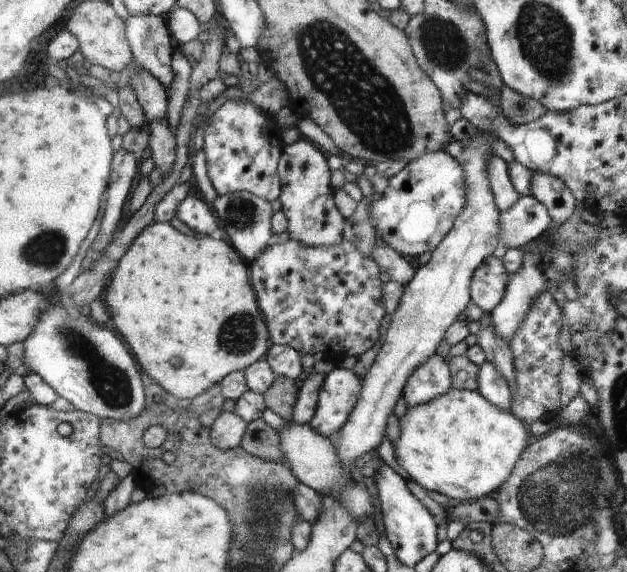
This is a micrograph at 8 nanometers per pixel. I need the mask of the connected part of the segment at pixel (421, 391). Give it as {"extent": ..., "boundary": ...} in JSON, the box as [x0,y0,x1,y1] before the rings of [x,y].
{"extent":[404,353,451,408],"boundary":[[[436,353],[432,358],[426,360],[422,366],[418,366],[405,384],[404,398],[407,400],[408,408],[429,403],[430,400],[436,399],[437,396],[444,394],[451,387],[451,372],[446,358],[442,358]]]}

